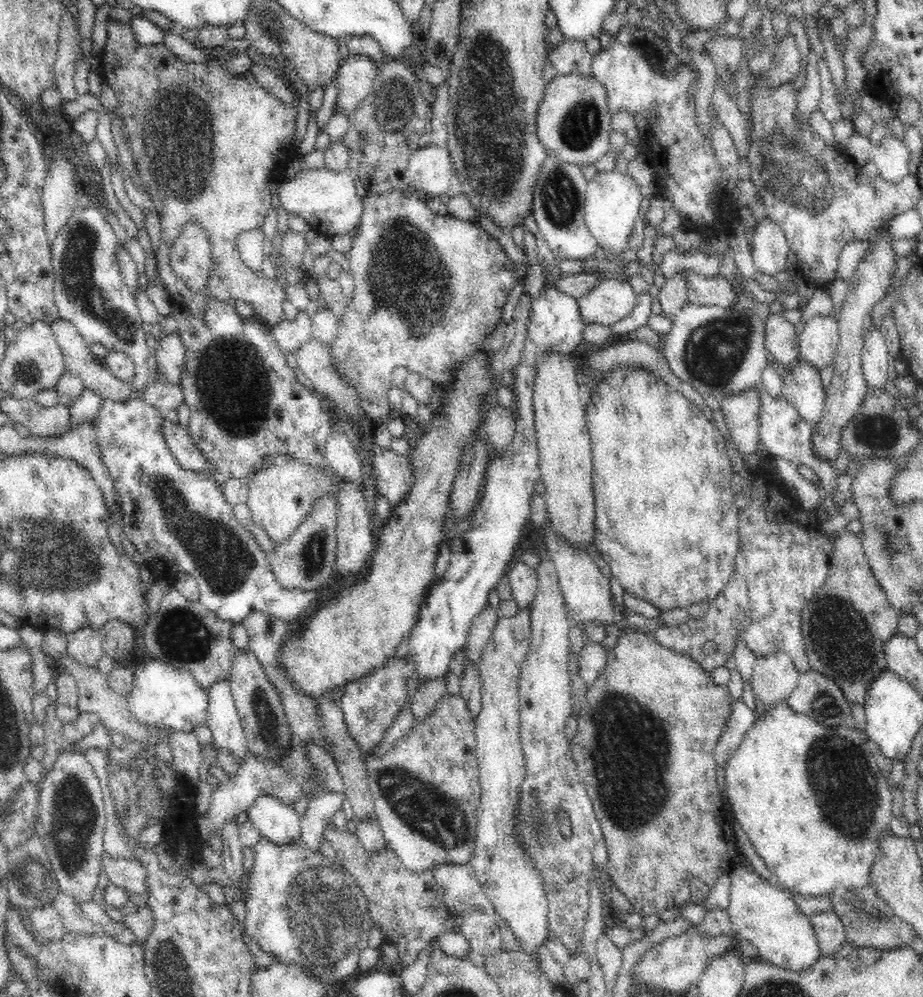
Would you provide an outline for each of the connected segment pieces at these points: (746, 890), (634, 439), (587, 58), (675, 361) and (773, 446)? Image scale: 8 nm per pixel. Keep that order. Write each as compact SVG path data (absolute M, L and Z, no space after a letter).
M734 866L730 877L732 880L727 912L739 941L746 940L754 945L758 950L756 960L766 964L796 972L810 968L819 959L820 949L809 917L796 906L792 896L786 890L772 884L772 879L764 880L753 869L748 869L746 866Z
M616 365L607 372L601 382L592 392L587 394L586 415L589 437L591 440L591 458L593 461L592 488L594 495L595 516L593 522L592 544L596 546L602 558L608 562L612 576L618 578L623 590L643 598L655 608L672 610L673 608L689 607L701 601L716 598L728 584L735 568L735 556L738 552L739 515L740 510L735 505L731 478L735 472L730 466L730 458L726 452L726 442L720 435L715 422L710 422L702 414L702 404L694 405L686 400L678 390L664 383L654 372L636 366Z
M565 39L558 47L549 50L548 62L558 75L572 73L591 76L592 56L582 41Z
M739 291L739 299L735 307L723 309L717 306L698 306L686 303L676 314L673 327L660 336L661 356L665 358L671 372L680 381L690 384L700 394L712 395L718 401L724 401L730 396L738 396L742 392L761 385L761 374L766 366L766 350L764 340L764 320L775 307L767 303L759 303L755 298Z
M765 392L763 398L764 410L760 412L760 440L766 447L768 454L774 456L776 459L786 460L788 463L793 463L794 465L802 464L811 468L817 475L822 488L832 498L840 474L838 474L834 465L822 464L813 455L812 433L814 433L815 426L810 422L802 420L798 410L783 397L773 398Z

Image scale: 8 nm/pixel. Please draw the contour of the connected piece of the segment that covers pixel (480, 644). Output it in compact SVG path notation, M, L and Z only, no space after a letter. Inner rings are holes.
M489 604L483 608L478 618L472 620L471 631L464 646L467 648L467 658L475 660L476 663L480 662L482 650L490 640L495 623L500 616L488 606Z

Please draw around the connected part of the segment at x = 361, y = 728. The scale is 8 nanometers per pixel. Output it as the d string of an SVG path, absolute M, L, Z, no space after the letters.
M403 639L396 652L386 658L383 664L373 669L368 675L350 681L345 685L346 690L340 700L341 714L344 715L344 730L348 738L356 743L356 750L362 755L376 752L376 746L384 738L384 730L392 726L396 716L408 708L410 700L422 684L422 676L419 676L419 661L411 656L409 639Z

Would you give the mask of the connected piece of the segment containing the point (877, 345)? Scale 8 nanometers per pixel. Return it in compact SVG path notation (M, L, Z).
M871 325L865 332L861 350L864 379L873 389L886 389L889 384L887 375L892 360L888 356L888 347L884 335L878 326Z

